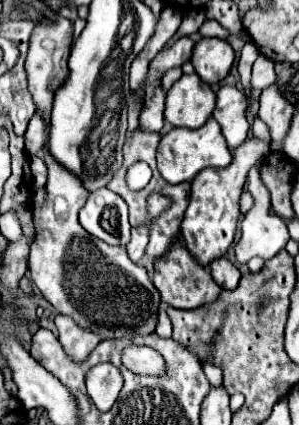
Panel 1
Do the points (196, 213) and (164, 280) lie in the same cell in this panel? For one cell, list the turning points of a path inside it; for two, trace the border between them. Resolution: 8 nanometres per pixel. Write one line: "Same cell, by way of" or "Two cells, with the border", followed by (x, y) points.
Two cells, with the border (181, 241), (186, 244), (191, 255), (201, 265), (208, 266)

